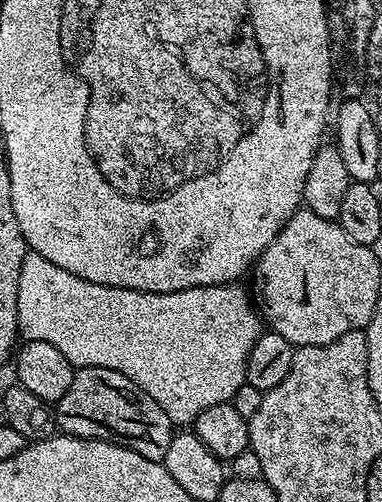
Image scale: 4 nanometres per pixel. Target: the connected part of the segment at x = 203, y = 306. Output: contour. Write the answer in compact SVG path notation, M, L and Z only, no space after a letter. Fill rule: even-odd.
M30 251L22 259L22 271L18 275L16 332L24 341L45 341L50 347L58 347L76 369L106 367L126 375L130 383L146 391L166 411L173 426L188 427L202 411L229 404L234 391L246 383L246 363L260 338L262 317L242 286L233 283L169 293L139 293L78 279L78 275L70 275L70 271L62 271L50 259L42 259Z

